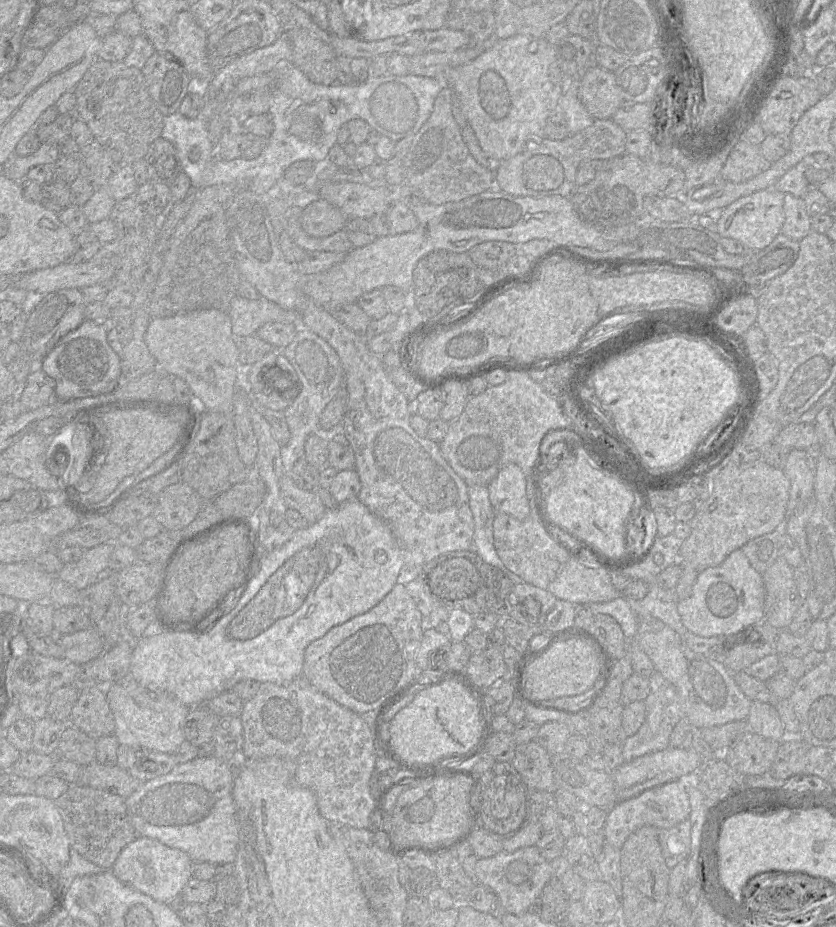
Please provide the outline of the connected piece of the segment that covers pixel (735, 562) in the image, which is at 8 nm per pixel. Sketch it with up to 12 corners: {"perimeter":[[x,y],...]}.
{"perimeter":[[741,549],[677,603],[689,632],[735,636],[764,621],[762,574]]}

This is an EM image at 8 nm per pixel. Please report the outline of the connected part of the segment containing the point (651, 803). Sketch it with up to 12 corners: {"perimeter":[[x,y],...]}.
{"perimeter":[[669,780],[608,809],[602,833],[621,849],[643,826],[689,819],[686,781]]}

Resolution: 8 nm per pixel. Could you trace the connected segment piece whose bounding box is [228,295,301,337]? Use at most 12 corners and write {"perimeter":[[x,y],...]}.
{"perimeter":[[237,295],[228,314],[236,337],[269,322],[301,325],[298,312]]}

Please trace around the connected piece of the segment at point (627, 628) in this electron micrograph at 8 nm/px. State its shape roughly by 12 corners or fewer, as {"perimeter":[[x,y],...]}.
{"perimeter":[[624,596],[590,603],[594,614],[607,614],[620,625],[628,641],[638,631],[638,617]]}

